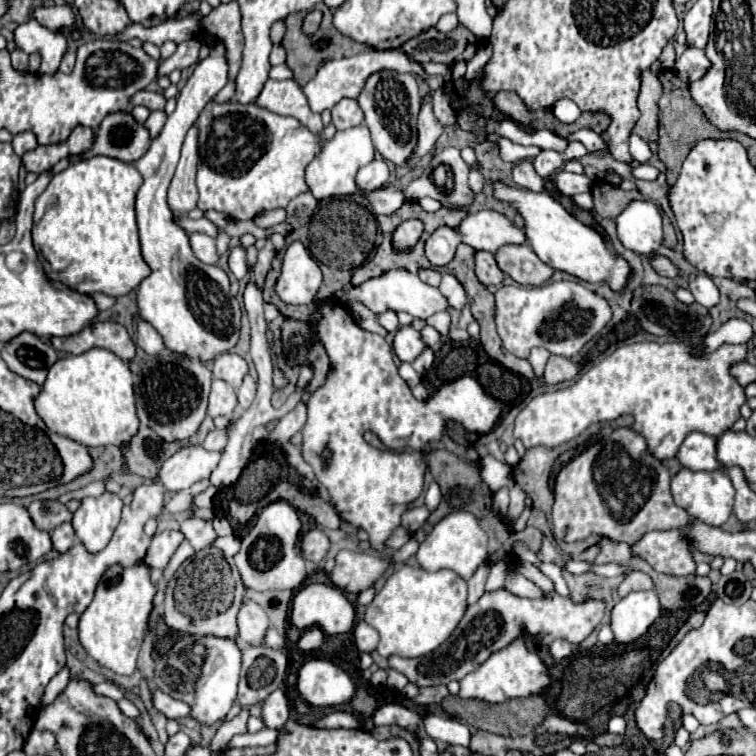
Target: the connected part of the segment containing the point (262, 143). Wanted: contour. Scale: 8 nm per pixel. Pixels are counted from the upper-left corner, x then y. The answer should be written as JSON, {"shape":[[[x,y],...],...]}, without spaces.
{"shape":[[[209,102],[199,116],[199,168],[197,168],[197,190],[199,190],[199,208],[217,210],[227,214],[233,220],[253,220],[265,210],[285,208],[301,192],[307,192],[303,180],[305,166],[319,154],[321,136],[313,134],[301,122],[273,114],[257,104],[239,104],[239,102]]]}

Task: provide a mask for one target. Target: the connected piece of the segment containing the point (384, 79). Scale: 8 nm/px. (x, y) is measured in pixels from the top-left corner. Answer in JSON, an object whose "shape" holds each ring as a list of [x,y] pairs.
{"shape":[[[381,70],[369,76],[357,102],[365,114],[365,126],[371,132],[373,146],[381,152],[381,156],[385,160],[391,160],[393,164],[409,162],[409,156],[417,142],[417,114],[421,108],[417,80],[409,74]]]}

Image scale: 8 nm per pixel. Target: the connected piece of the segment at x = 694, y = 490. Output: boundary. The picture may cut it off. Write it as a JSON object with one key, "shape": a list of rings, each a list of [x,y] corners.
{"shape":[[[681,468],[673,480],[671,480],[671,492],[675,498],[675,504],[685,508],[693,518],[699,518],[701,522],[709,526],[723,526],[727,518],[731,516],[733,508],[733,496],[735,490],[731,486],[729,474],[723,470],[713,470],[713,472],[693,472],[687,468]]]}

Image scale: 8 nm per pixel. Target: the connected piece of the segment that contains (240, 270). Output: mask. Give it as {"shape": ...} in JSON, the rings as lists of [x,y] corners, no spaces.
{"shape":[[[235,246],[231,248],[229,254],[229,270],[235,274],[237,280],[241,280],[243,276],[247,276],[247,264],[245,264],[245,248],[243,246]]]}

